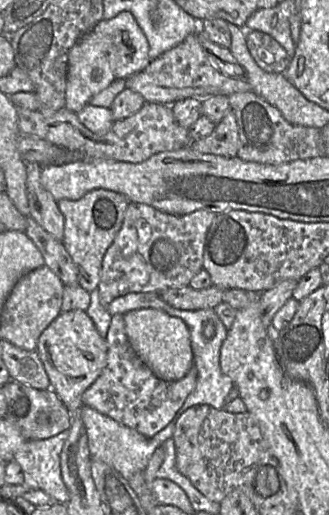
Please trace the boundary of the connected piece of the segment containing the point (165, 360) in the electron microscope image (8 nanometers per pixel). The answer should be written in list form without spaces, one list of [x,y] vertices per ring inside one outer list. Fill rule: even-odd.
[[[152,308],[129,311],[123,318],[131,347],[156,377],[173,382],[182,379],[189,372],[193,366],[193,353],[190,330],[183,320]]]

